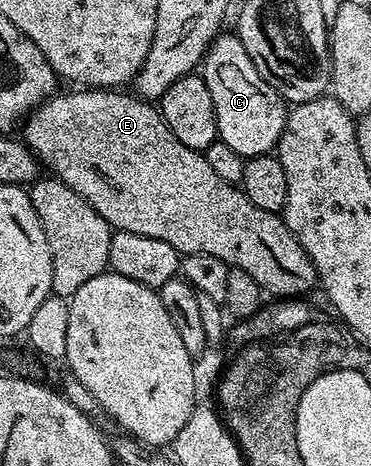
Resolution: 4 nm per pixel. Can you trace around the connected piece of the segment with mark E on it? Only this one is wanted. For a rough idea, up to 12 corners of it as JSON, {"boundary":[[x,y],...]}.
{"boundary":[[48,96],[21,139],[114,231],[213,254],[264,293],[317,277],[154,103]]}

